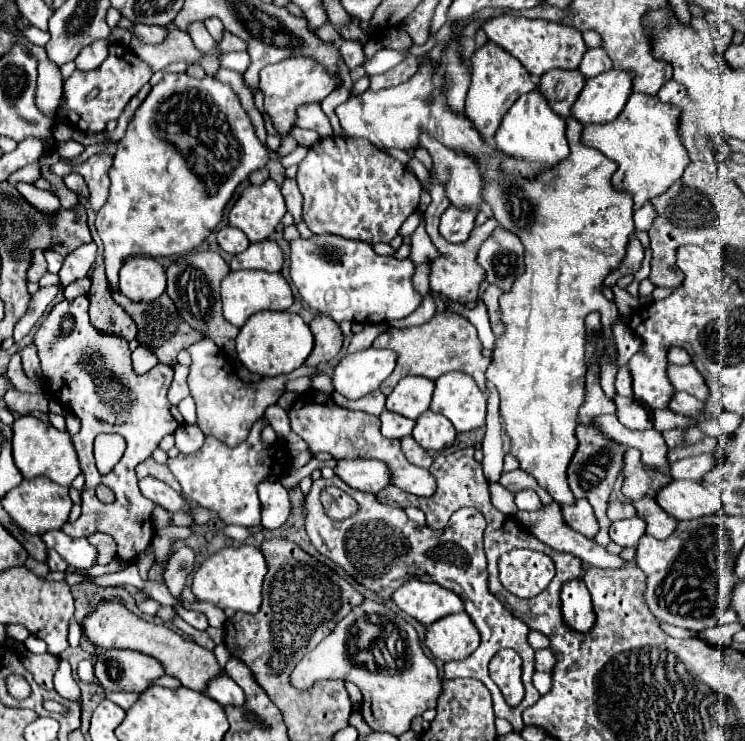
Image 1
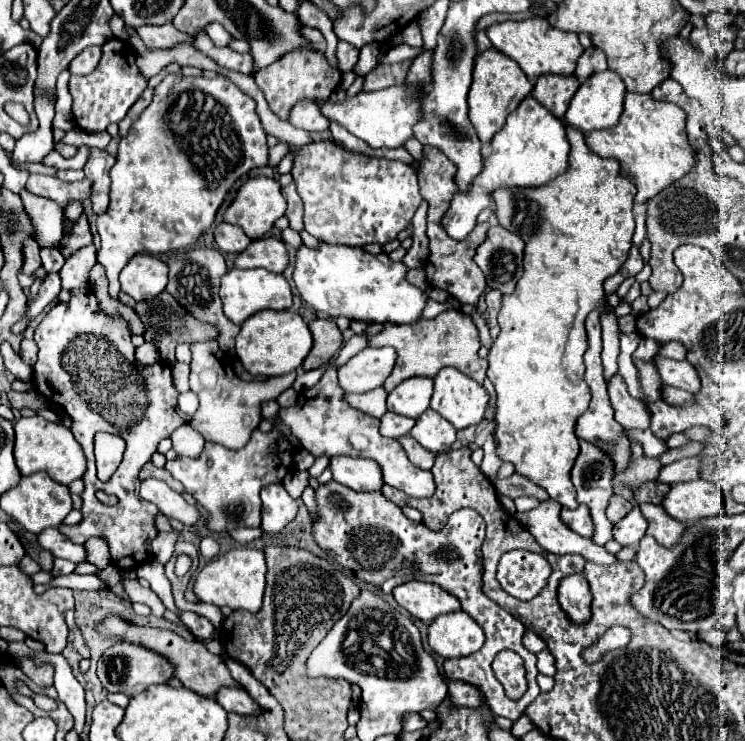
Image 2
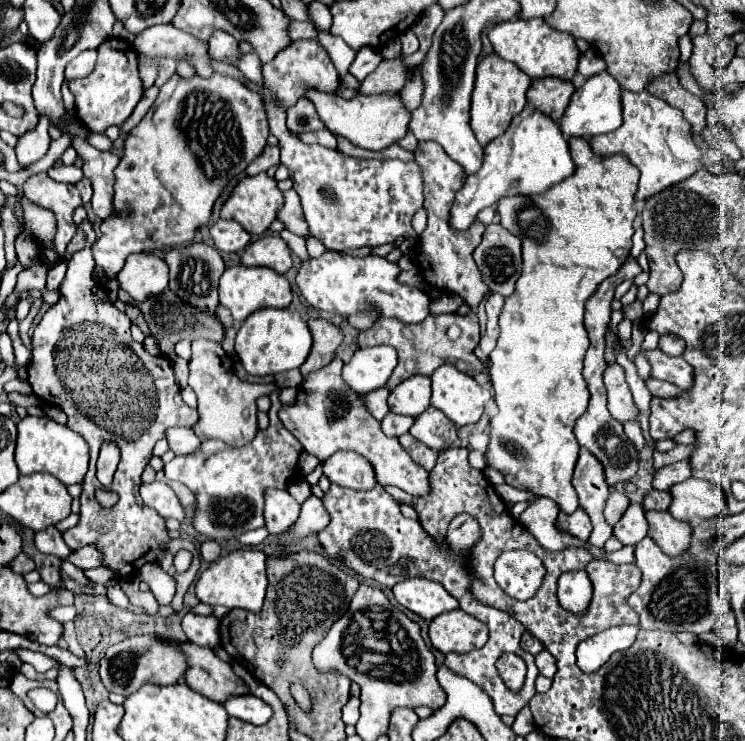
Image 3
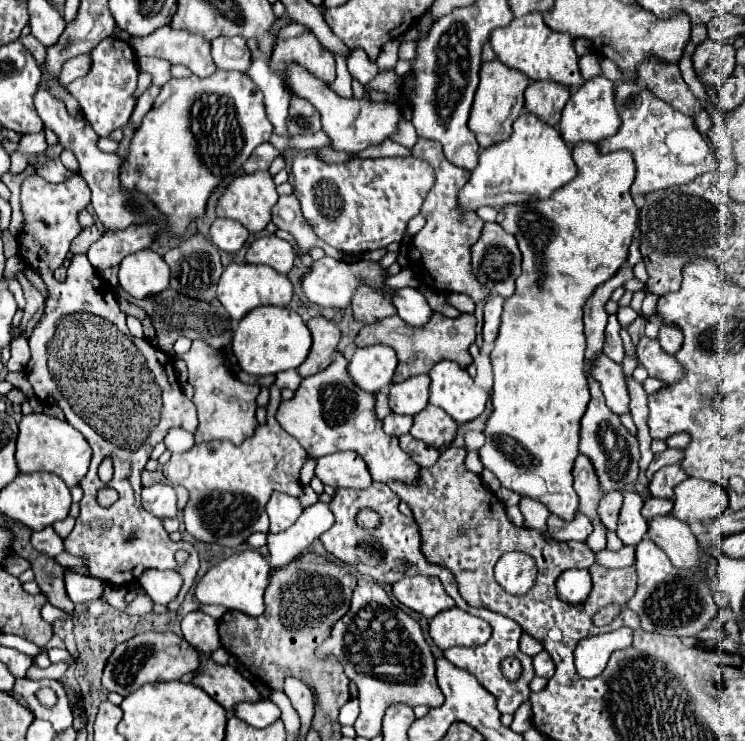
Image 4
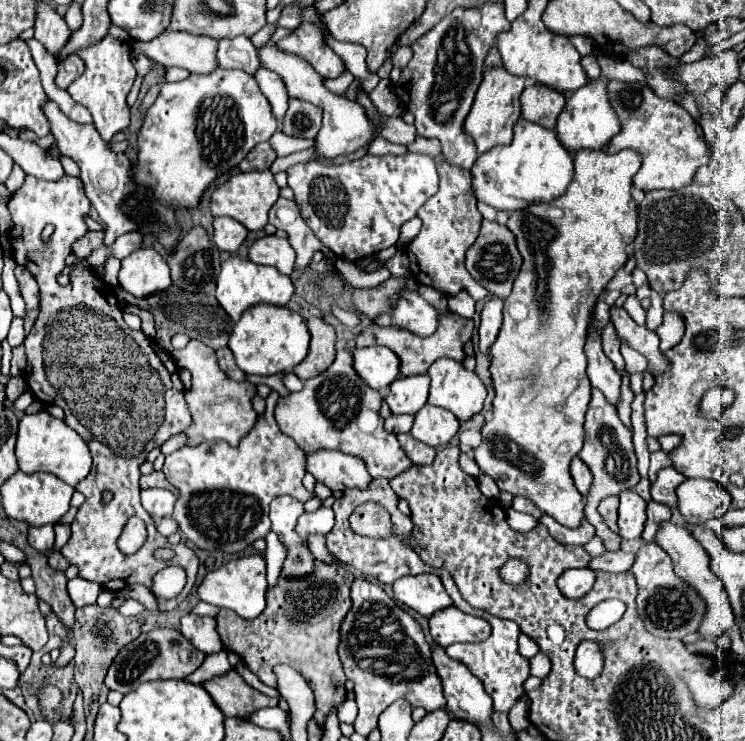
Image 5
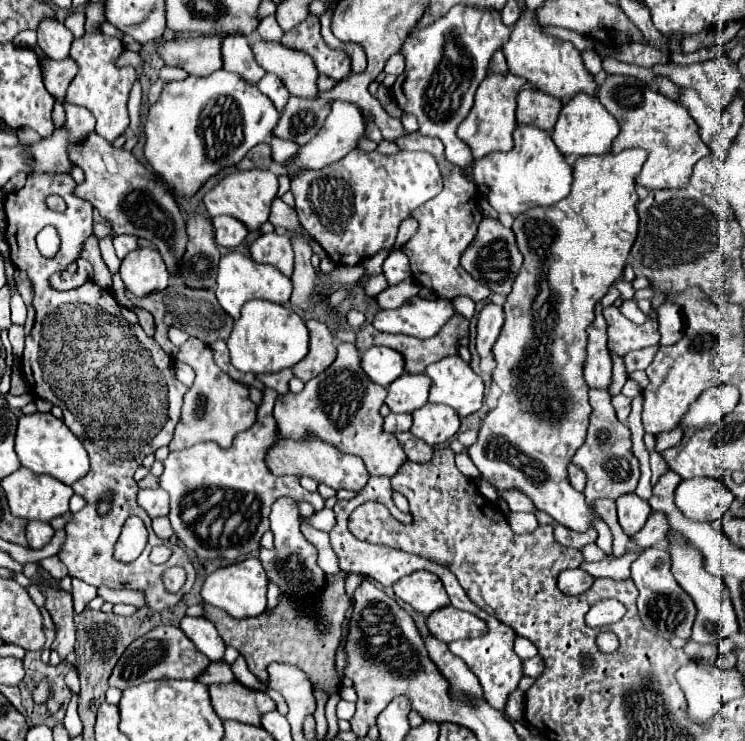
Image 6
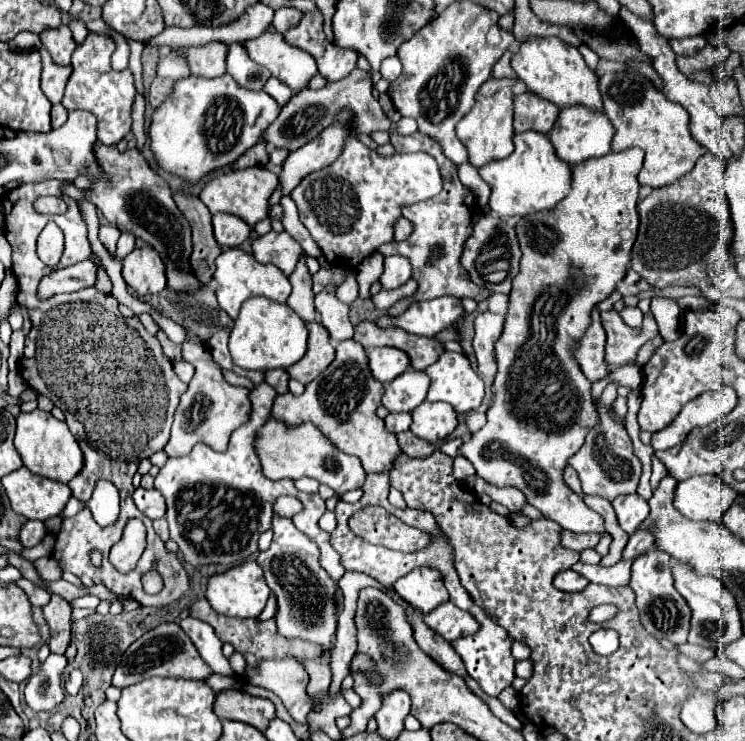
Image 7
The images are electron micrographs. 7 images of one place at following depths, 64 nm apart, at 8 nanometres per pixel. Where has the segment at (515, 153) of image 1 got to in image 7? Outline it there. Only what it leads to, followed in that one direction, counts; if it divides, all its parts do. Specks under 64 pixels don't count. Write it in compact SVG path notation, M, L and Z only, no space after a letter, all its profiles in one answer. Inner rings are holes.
M522 132L514 134L516 150L506 160L492 160L486 168L478 168L480 178L490 184L490 208L500 218L506 216L526 216L540 210L552 210L566 194L570 194L570 166L558 160L554 146L548 142L546 134Z

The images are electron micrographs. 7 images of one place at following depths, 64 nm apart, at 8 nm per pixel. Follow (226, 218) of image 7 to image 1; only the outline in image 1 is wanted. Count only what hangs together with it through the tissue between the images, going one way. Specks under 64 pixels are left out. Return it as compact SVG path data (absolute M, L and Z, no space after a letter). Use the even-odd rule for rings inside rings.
M224 226L222 230L218 230L218 244L228 254L240 254L250 246L250 242L242 234L242 230L238 230L234 226Z

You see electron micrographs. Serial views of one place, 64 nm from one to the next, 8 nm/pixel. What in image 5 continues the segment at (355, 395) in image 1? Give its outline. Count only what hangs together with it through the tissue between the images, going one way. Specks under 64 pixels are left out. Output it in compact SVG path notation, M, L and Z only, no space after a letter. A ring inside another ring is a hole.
M386 346L356 348L352 356L354 356L354 370L358 370L358 376L362 376L362 380L374 390L388 388L400 376L398 370L400 360Z

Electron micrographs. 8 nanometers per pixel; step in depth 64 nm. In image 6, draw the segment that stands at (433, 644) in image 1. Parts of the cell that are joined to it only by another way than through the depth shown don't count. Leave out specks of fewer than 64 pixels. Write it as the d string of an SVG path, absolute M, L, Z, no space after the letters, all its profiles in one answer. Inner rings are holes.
M444 606L426 618L434 638L450 644L454 640L468 640L486 634L486 622L474 614L462 612L454 606Z

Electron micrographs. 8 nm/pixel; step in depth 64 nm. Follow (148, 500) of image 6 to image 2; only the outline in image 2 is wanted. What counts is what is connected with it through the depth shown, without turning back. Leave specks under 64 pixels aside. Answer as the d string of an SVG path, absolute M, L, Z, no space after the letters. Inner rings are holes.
M154 478L142 480L140 496L144 500L150 500L152 504L156 504L158 510L162 514L166 514L168 518L178 518L186 526L192 526L202 520L202 514L196 506L190 506L178 492L174 492L168 484L164 484L160 480L154 480Z

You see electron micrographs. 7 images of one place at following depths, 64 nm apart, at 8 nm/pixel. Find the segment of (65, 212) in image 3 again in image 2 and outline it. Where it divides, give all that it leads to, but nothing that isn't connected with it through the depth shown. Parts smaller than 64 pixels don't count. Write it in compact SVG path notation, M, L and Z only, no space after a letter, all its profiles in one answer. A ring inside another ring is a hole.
M32 174L26 182L26 188L34 194L56 200L60 206L64 206L68 200L90 198L90 180L86 180L86 178L80 182L74 182L74 184L66 184L54 176Z

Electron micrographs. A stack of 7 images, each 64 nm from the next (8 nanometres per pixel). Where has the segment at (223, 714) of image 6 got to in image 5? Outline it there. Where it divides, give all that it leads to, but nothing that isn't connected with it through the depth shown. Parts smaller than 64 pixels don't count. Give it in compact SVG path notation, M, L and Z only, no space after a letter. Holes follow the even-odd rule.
M234 668L222 676L214 676L206 680L202 686L212 696L216 706L220 706L224 716L246 718L252 710L278 704L278 700L268 698L262 692L248 686Z

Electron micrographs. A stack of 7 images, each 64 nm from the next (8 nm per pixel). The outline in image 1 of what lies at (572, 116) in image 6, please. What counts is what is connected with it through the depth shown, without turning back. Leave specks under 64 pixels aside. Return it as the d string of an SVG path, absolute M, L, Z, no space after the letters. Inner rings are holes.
M608 70L586 80L584 90L572 106L572 116L582 124L612 122L624 108L634 86L634 72Z

